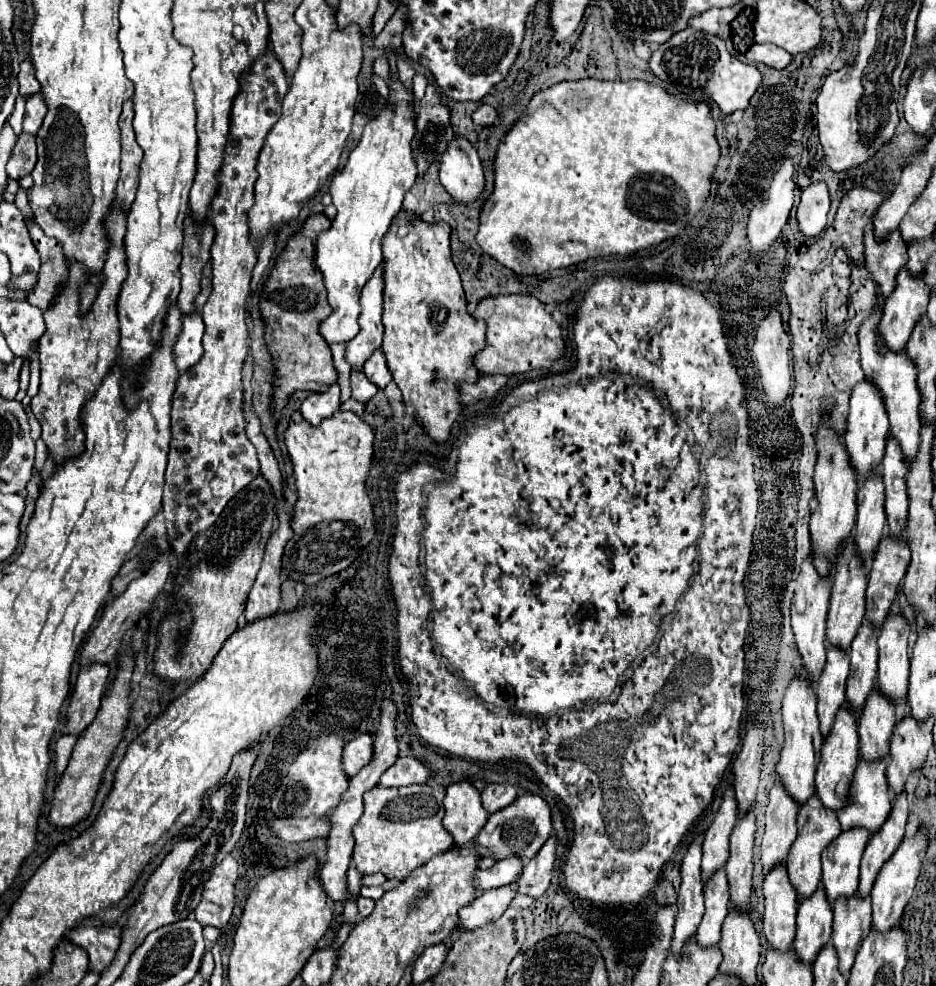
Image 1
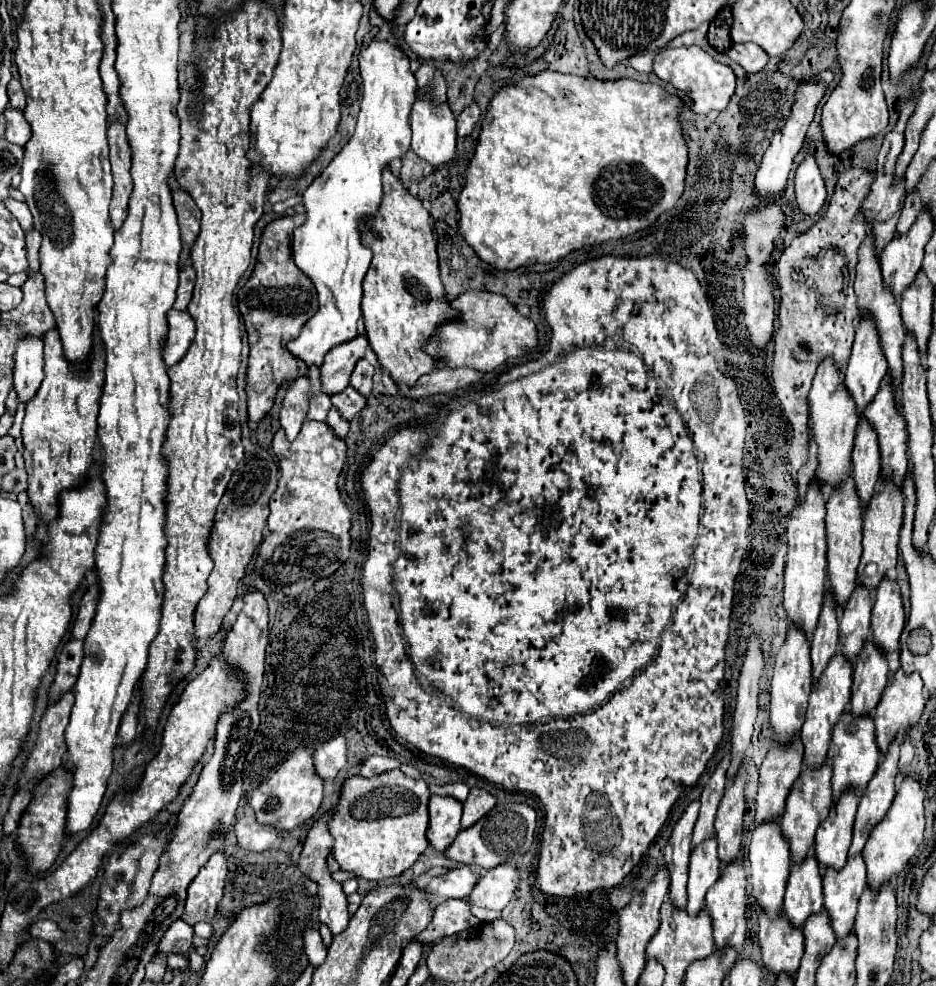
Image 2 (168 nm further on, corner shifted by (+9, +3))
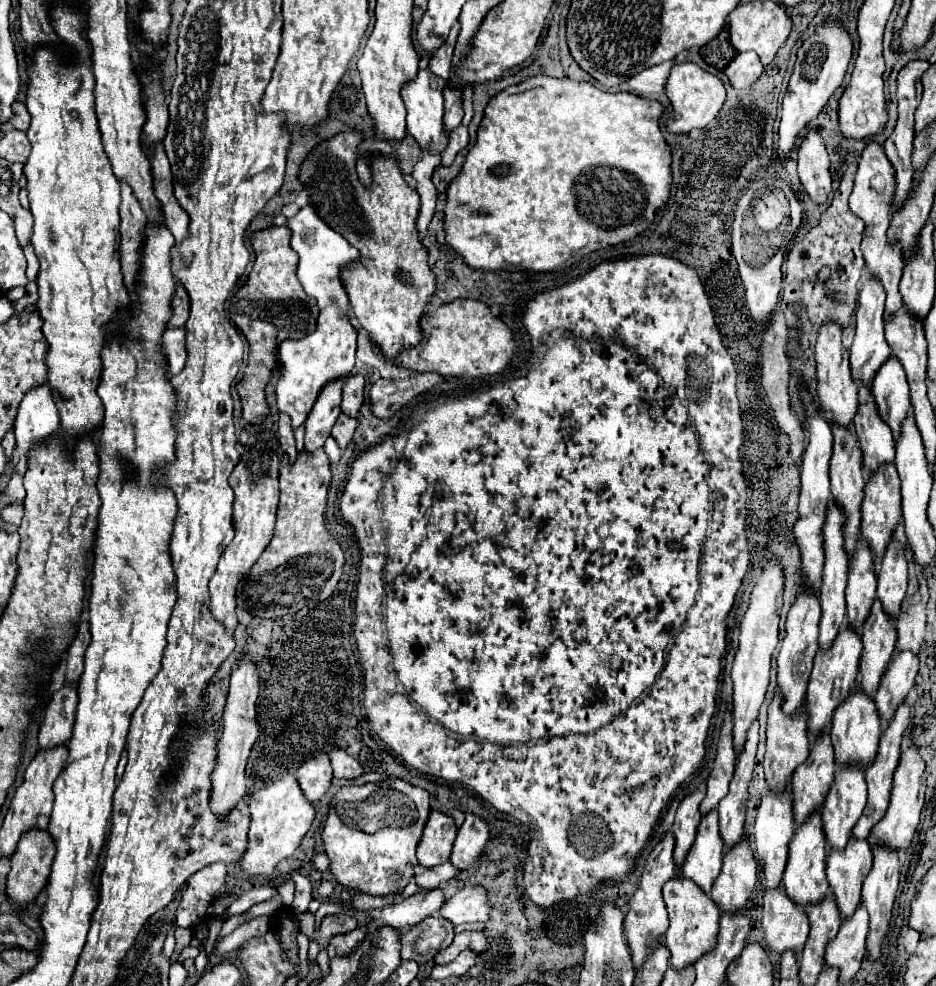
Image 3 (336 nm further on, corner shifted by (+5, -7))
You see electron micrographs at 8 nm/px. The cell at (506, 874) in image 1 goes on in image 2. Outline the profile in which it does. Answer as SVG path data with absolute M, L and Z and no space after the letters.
M460 865L442 877L434 877L426 889L432 893L432 903L444 903L448 899L466 899L476 887L478 879L480 873L474 867Z

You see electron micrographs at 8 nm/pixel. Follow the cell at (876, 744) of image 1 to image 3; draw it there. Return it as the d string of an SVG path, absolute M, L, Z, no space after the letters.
M878 599L874 601L862 627L862 643L864 651L860 657L860 687L872 695L878 689L880 677L896 647L896 619L892 619L882 605L878 605Z

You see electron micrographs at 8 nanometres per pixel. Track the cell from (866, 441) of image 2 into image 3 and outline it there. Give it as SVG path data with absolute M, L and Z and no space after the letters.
M860 385L858 401L860 405L852 423L864 453L864 467L874 471L878 469L878 465L894 461L894 435L886 427L882 417L878 417L878 409L874 407L870 387Z

